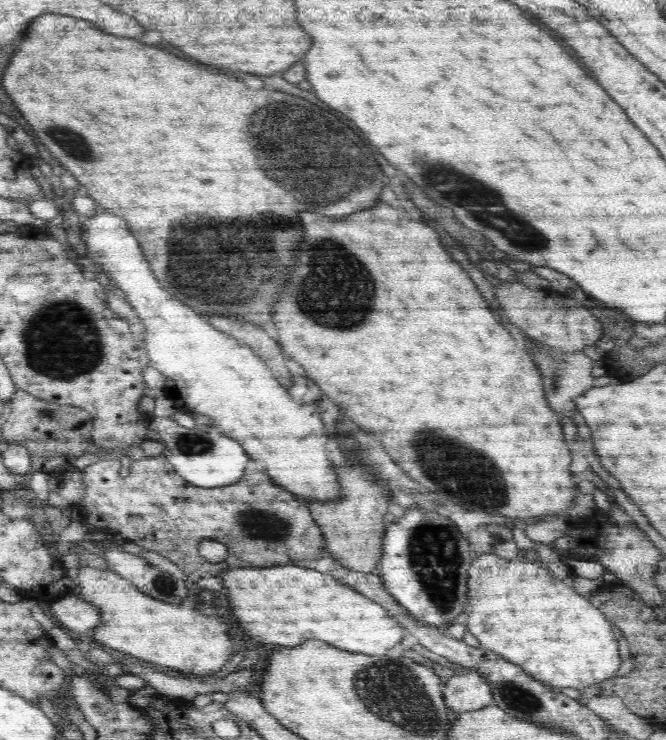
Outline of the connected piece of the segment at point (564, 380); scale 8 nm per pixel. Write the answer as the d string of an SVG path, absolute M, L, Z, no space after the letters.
M540 346L538 366L544 376L544 390L546 400L556 412L566 412L568 416L574 414L574 398L580 392L586 392L592 387L592 366L594 361L582 352L556 352L546 350Z

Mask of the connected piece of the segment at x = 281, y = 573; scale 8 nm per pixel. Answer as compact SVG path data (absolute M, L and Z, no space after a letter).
M296 565L268 568L228 568L220 574L221 586L227 590L232 616L258 642L272 642L280 646L300 646L308 640L324 640L340 650L381 657L398 646L405 635L398 622L377 602L368 600L358 591L338 582L333 576Z

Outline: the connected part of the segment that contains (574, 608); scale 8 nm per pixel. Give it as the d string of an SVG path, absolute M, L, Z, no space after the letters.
M480 554L470 566L472 568L469 568L470 576L468 576L468 580L470 582L468 582L467 598L469 598L469 603L472 606L472 612L470 612L470 618L468 618L468 631L478 639L482 648L500 654L500 657L504 656L507 661L514 662L515 665L520 666L530 677L545 683L555 690L576 688L582 691L586 686L600 684L604 680L616 677L616 673L622 666L622 658L620 658L618 641L614 638L610 622L597 607L592 606L590 600L576 593L576 589L569 581L550 575L550 572L534 557L525 558L521 556L514 561L510 561L495 554Z

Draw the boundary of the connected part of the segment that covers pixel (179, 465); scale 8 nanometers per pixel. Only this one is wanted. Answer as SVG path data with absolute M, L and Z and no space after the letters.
M152 417L149 420L147 440L157 440L164 444L164 455L175 471L196 486L216 488L238 482L244 474L244 466L248 462L248 454L242 446L222 433L218 436L212 428L184 428L173 417Z

